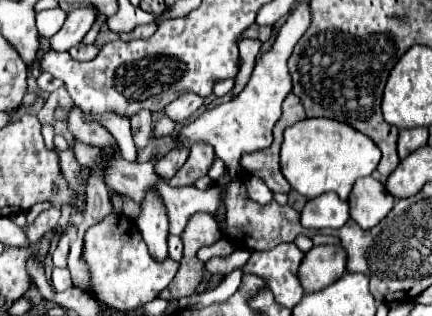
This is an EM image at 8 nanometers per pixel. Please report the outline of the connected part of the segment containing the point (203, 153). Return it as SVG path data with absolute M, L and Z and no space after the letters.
M195 144L190 148L189 158L187 162L181 166L181 170L169 180L171 186L191 186L195 184L199 178L207 176L209 168L215 162L215 154L213 147L209 144Z

